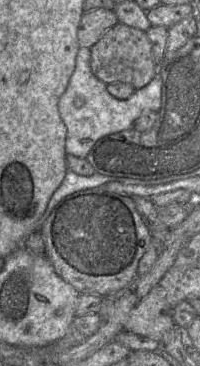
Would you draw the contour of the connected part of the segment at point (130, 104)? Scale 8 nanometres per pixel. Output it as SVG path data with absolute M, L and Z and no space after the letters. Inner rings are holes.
M79 48L74 72L70 77L65 92L58 102L60 117L67 128L65 143L66 153L78 158L85 158L99 139L132 128L135 121L144 111L159 111L162 103L162 78L158 72L146 86L136 89L128 99L120 100L113 97L107 90L107 84L99 80L92 73L90 68L90 57L90 48Z

